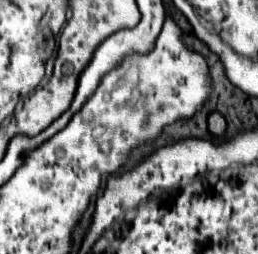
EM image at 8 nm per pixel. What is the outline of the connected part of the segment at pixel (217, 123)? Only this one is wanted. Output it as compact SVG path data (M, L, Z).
M211 112L209 118L207 118L207 122L209 122L209 130L211 130L211 134L215 134L215 136L221 136L221 134L225 132L225 128L227 128L225 118L223 118L219 112Z

